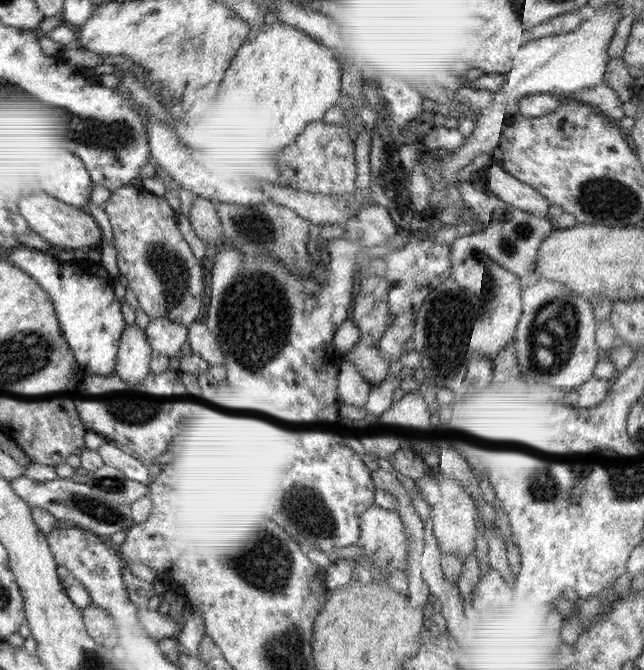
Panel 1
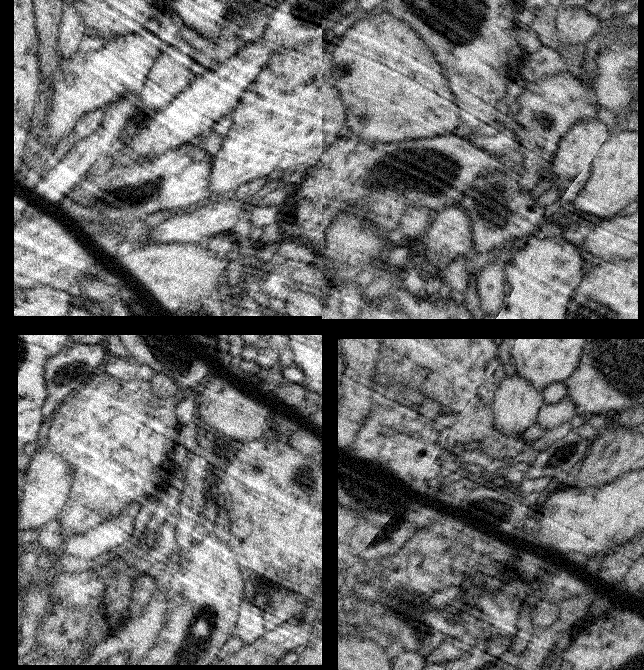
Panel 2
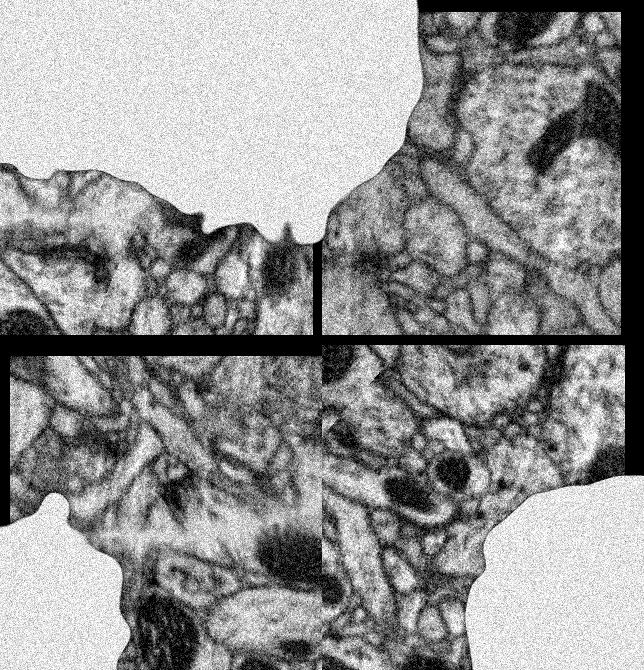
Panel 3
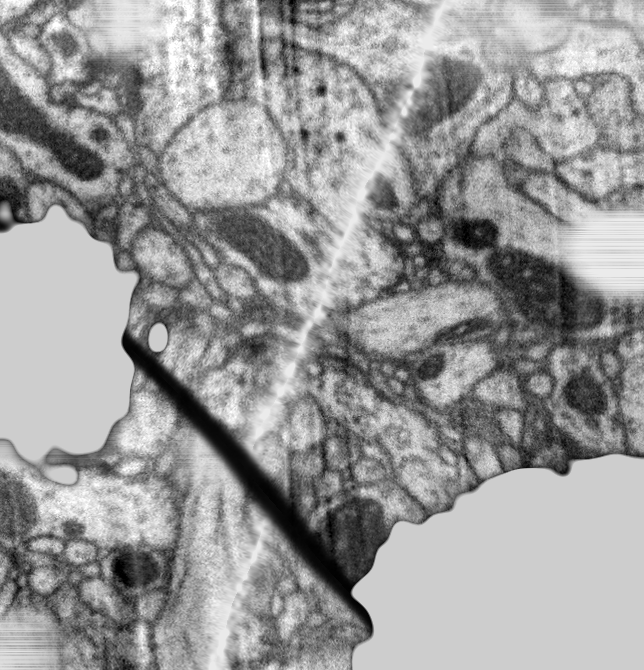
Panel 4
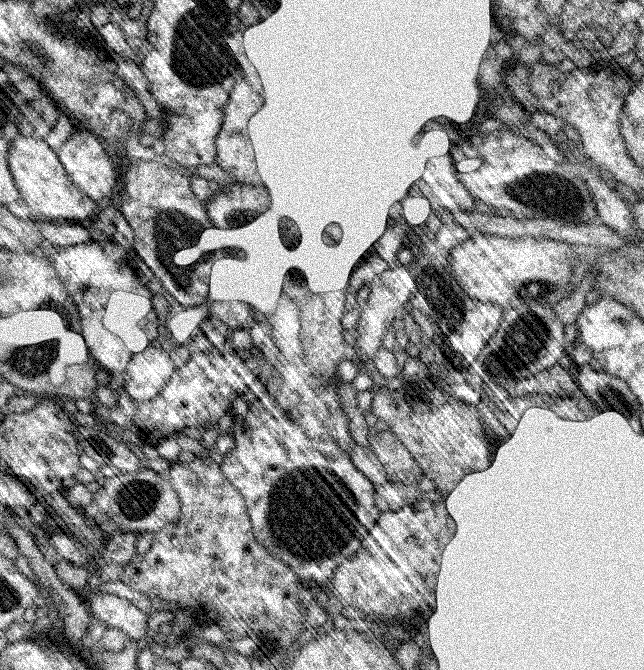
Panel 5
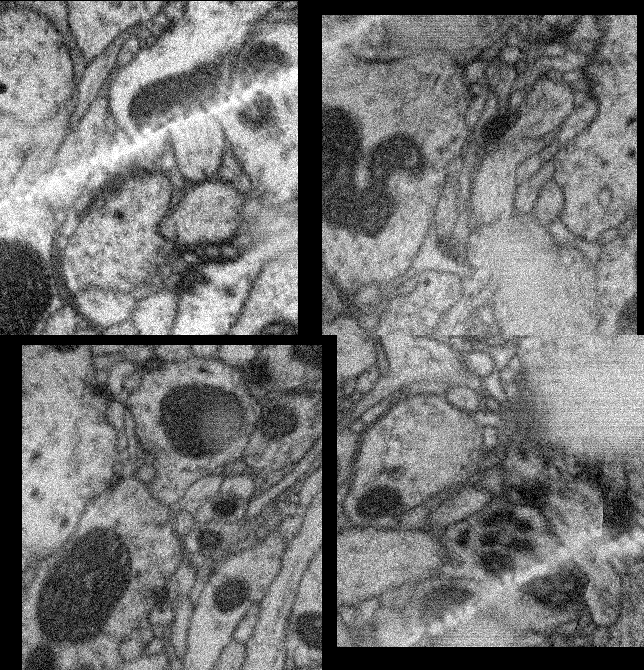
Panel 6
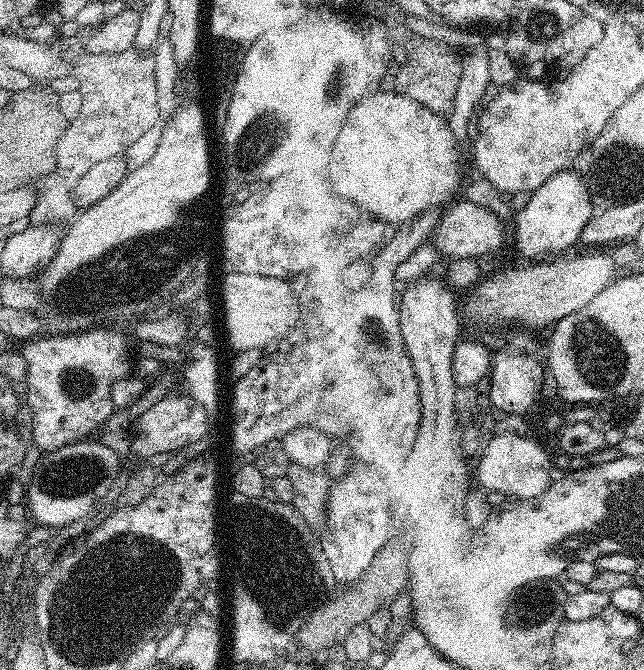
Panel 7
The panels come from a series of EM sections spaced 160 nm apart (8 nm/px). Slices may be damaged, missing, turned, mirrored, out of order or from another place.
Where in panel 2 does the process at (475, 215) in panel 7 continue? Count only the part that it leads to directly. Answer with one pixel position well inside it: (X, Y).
(450, 235)

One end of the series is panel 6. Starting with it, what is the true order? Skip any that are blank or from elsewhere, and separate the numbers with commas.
6, 1, 3, 5, 2, 4, 7

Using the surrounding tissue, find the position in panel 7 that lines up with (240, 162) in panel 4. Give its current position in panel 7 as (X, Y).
(368, 140)

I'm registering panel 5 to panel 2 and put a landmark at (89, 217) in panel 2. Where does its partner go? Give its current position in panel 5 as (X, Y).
(536, 203)

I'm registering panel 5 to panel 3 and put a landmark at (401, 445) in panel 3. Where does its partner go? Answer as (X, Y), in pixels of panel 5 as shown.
(76, 468)

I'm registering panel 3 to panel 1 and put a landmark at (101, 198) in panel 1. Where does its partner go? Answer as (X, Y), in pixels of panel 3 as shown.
(76, 189)

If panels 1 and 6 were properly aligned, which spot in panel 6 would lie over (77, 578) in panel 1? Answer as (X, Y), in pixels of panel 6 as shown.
(246, 605)

